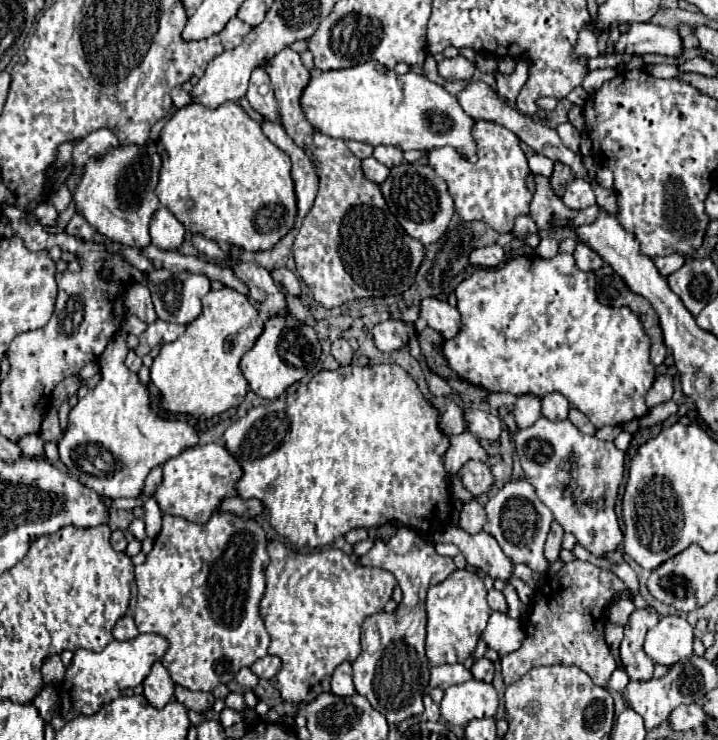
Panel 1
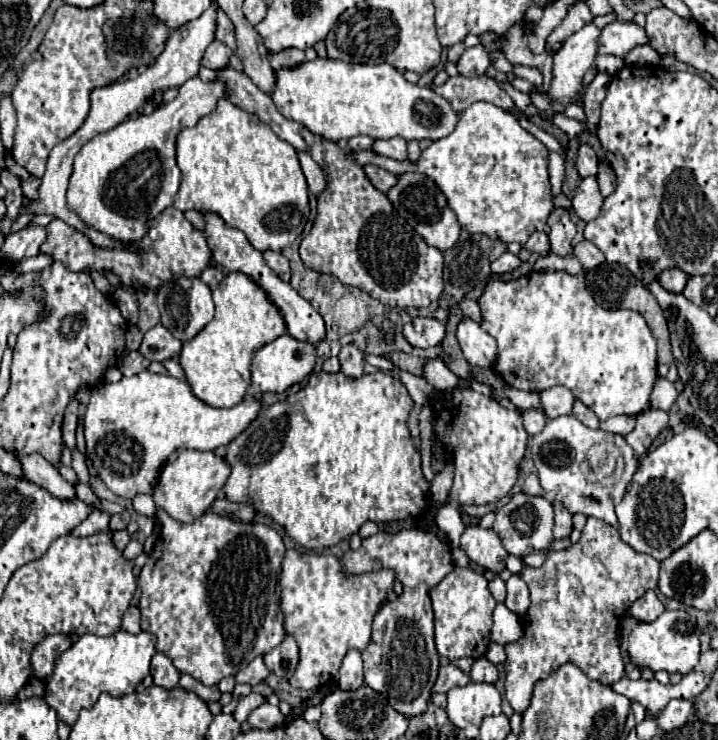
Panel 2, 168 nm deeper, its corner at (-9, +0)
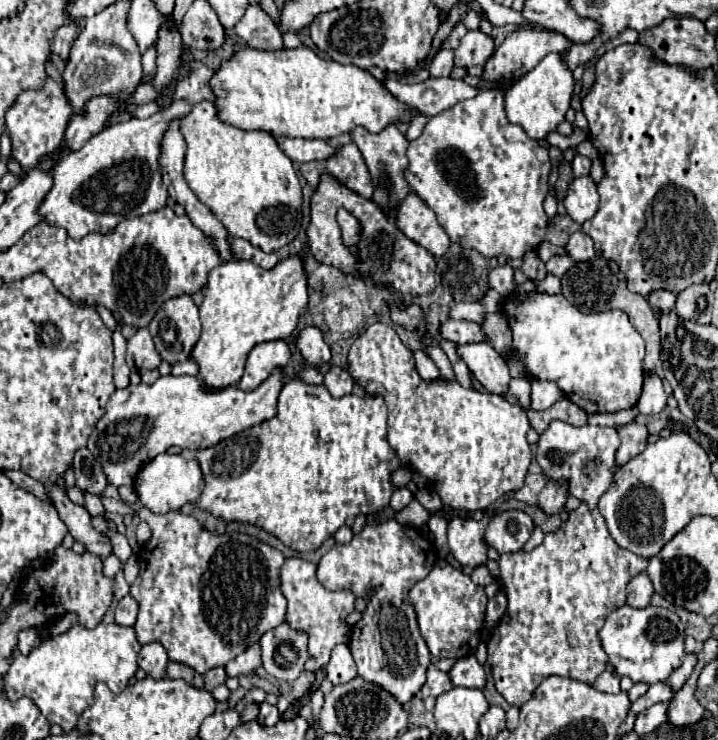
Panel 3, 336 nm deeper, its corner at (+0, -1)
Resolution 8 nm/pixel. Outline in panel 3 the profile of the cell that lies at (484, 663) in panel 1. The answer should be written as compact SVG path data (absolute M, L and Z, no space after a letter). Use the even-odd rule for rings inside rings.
M465 656L459 658L453 668L449 670L449 678L453 686L463 686L463 688L477 688L483 690L485 686L485 670L483 666L475 660L475 656Z

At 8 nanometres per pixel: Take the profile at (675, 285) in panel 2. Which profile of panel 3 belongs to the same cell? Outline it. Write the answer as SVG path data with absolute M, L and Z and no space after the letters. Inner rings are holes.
M657 290L653 294L647 296L649 298L649 304L653 310L665 314L665 312L671 312L671 308L675 306L675 294L673 292L667 292L667 290Z

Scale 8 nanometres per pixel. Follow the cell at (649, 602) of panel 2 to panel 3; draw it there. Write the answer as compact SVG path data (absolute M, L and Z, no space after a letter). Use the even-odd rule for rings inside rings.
M647 572L637 574L627 586L627 604L633 608L645 608L649 606L651 596L653 596L653 584Z

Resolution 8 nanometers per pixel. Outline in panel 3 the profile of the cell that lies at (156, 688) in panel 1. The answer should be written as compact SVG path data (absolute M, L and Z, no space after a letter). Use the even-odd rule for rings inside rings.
M149 642L139 652L139 668L143 668L151 678L163 678L167 662L167 652L159 642Z

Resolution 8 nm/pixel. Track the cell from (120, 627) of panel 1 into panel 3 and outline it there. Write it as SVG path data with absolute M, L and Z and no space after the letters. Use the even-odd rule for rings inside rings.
M127 594L125 598L119 600L117 608L115 608L115 622L121 626L133 626L137 620L137 600Z

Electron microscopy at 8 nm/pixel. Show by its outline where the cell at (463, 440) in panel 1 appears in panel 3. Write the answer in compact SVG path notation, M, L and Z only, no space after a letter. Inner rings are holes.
M415 500L415 506L407 504L403 510L395 512L395 520L401 522L403 526L415 526L415 528L419 528L419 526L427 524L427 520L429 520L429 512Z

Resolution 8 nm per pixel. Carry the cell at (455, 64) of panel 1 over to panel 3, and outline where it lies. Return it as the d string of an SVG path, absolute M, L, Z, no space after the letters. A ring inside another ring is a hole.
M469 30L455 50L455 66L469 68L477 64L485 64L493 54L493 38L481 30Z

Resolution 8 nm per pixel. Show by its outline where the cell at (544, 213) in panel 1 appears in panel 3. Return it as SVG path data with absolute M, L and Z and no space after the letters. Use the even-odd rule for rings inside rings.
M555 256L555 258L551 258L545 266L547 266L547 272L549 272L549 274L553 274L553 276L563 276L563 274L569 270L571 260L569 260L567 256Z

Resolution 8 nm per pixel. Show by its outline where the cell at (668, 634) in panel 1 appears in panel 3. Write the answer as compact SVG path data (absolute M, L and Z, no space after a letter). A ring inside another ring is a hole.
M625 604L605 618L603 628L599 630L599 640L609 664L619 676L629 676L633 682L645 682L651 686L665 682L669 674L681 666L685 624L667 608L631 608Z

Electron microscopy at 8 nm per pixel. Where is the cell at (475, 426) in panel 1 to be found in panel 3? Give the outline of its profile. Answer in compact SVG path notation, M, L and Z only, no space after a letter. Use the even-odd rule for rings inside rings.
M371 324L353 344L349 350L349 368L347 372L351 378L363 386L363 390L371 396L383 396L389 418L387 418L387 432L389 432L389 446L395 450L401 466L411 466L419 474L423 474L431 488L439 492L445 510L485 510L493 504L499 496L517 492L523 486L529 462L531 462L531 446L527 442L529 420L525 410L519 404L509 402L503 396L477 392L473 388L463 388L459 382L449 382L443 378L437 380L423 380L417 374L413 354L403 346L399 336L389 324Z

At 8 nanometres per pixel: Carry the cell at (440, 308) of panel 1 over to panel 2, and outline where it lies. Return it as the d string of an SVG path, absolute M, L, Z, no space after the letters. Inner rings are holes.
M464 317L458 325L456 337L468 363L482 369L492 369L496 361L496 341L486 331L482 331L476 321Z

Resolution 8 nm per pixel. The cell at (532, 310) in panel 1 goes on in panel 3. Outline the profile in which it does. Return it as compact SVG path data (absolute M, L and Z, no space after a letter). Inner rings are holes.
M535 292L529 298L505 298L503 312L513 330L513 350L523 356L529 378L553 380L563 390L563 394L587 414L617 412L633 408L637 404L643 390L645 342L623 310L583 314L575 306L571 306L561 294L549 296Z

